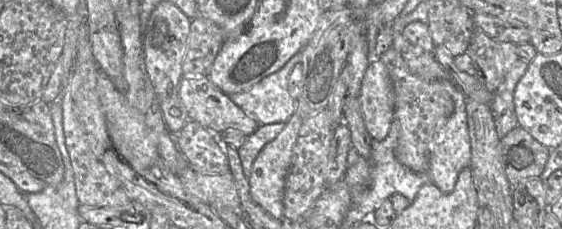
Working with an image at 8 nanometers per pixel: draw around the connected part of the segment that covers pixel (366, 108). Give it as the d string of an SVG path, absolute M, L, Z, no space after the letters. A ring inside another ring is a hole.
M373 59L365 71L359 94L365 126L373 140L384 140L393 123L393 87L386 66Z

